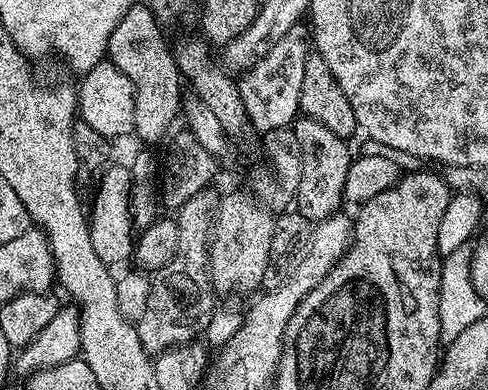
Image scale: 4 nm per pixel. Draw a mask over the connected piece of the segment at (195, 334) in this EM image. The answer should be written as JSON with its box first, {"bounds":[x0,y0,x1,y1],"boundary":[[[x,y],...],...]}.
{"bounds":[136,186,220,354],"boundary":[[[214,186],[192,194],[182,208],[177,209],[178,239],[176,254],[158,272],[153,273],[144,314],[136,321],[140,346],[151,354],[167,352],[181,344],[197,341],[205,333],[216,311],[216,293],[210,280],[209,254],[211,232],[220,192]]]}

